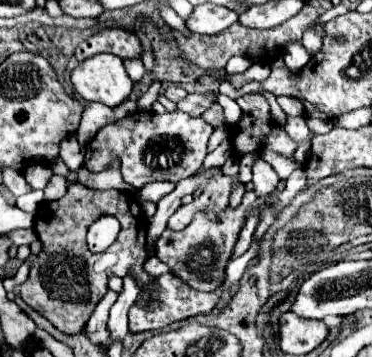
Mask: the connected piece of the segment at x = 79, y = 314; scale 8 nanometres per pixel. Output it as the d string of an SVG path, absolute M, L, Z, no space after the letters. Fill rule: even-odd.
M70 183L62 199L44 201L34 215L34 233L42 243L42 251L32 259L30 275L20 285L20 295L24 303L40 311L64 333L82 331L96 303L104 297L108 279L112 275L124 277L132 271L140 283L140 289L144 287L144 283L152 281L152 277L148 277L142 269L146 261L146 227L148 219L144 219L142 207L132 193L118 189L98 191L88 189L80 183ZM100 215L114 215L120 221L122 229L118 233L118 239L106 251L92 253L86 243L86 231Z

